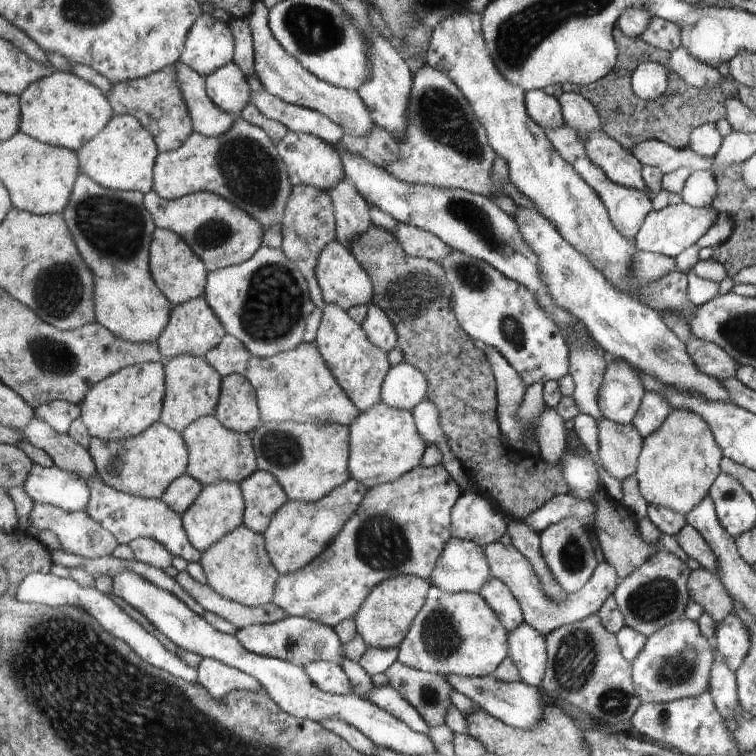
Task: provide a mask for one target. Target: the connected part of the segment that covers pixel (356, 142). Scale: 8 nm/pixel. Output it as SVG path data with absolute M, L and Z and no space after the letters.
M428 65L415 71L406 117L404 137L398 137L385 127L375 125L365 136L346 134L335 148L362 156L397 180L412 185L433 185L481 196L491 196L493 188L503 187L518 207L537 211L534 202L516 190L510 180L502 186L493 184L491 168L498 154L492 149L487 131L479 122L471 103L449 75Z

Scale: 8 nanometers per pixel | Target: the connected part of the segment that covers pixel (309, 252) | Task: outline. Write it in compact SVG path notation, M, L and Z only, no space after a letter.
M299 185L292 188L288 205L282 220L282 248L281 250L295 261L304 274L310 288L310 295L316 308L323 310L327 304L323 291L319 286L316 266L323 249L336 240L336 213L332 194L311 185Z

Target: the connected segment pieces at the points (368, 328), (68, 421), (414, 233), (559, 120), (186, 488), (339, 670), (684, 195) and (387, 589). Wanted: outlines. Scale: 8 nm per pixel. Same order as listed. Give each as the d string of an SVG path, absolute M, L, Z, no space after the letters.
M371 302L368 307L368 315L362 324L365 332L377 348L389 354L398 348L399 335L396 326L380 306Z
M56 400L38 406L35 409L36 417L44 420L59 434L67 435L73 422L82 416L80 405L67 401Z
M400 223L396 236L404 247L404 252L414 257L431 259L440 263L452 253L452 248L441 238L419 227Z
M543 89L526 91L528 113L543 128L559 128L566 124L558 97L548 95Z
M187 472L169 485L161 499L165 504L172 507L174 511L183 515L193 506L203 489L204 484Z
M315 661L305 666L311 680L326 693L353 695L354 684L343 667L329 661Z
M691 171L679 194L682 202L696 209L707 207L717 192L714 177L709 171Z
M403 575L378 584L354 616L358 633L370 647L399 647L408 636L413 621L426 605L432 585L429 580L415 575Z

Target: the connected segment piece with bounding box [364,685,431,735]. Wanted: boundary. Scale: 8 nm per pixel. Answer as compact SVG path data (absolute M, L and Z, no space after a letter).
M391 685L384 687L373 687L370 693L366 694L368 701L373 701L383 710L389 711L394 717L402 720L409 728L418 733L428 735L430 727L428 722L420 715L420 712L397 692Z

